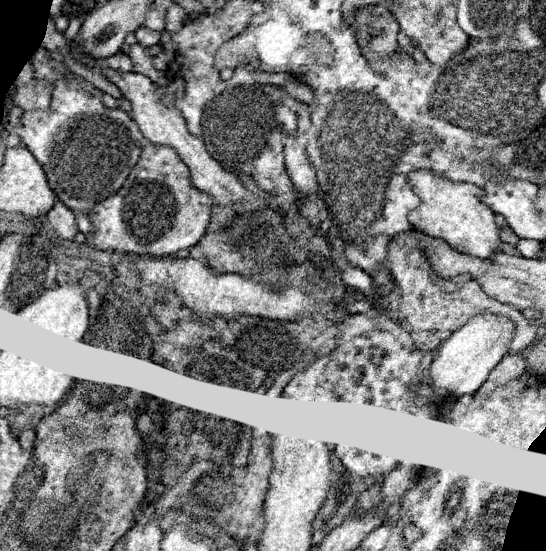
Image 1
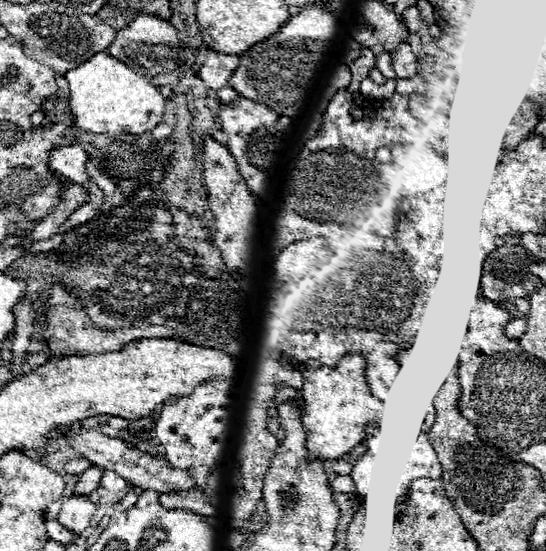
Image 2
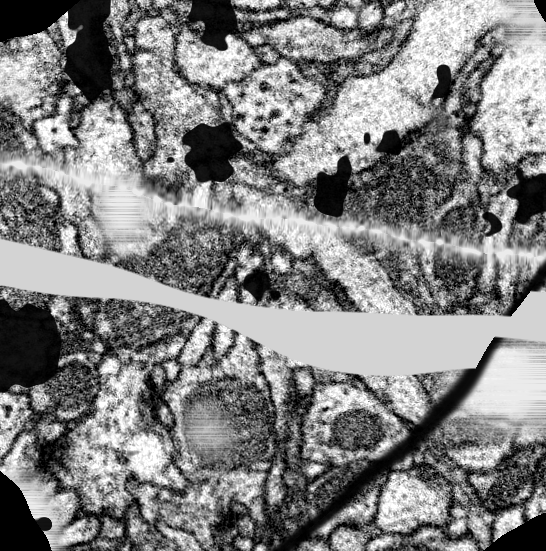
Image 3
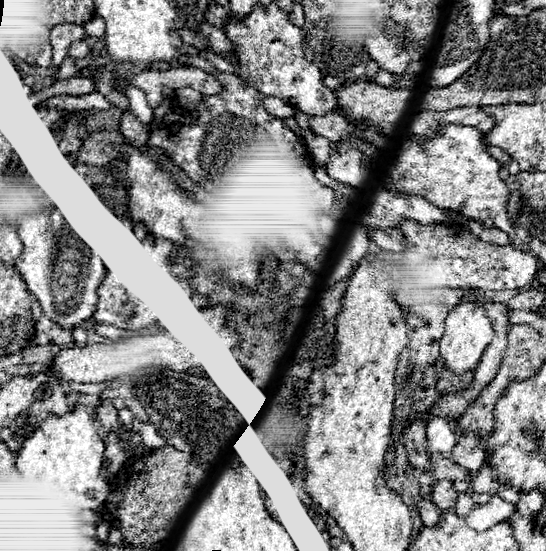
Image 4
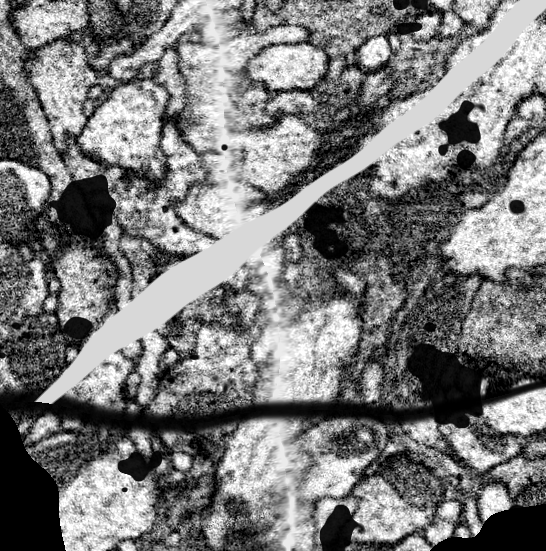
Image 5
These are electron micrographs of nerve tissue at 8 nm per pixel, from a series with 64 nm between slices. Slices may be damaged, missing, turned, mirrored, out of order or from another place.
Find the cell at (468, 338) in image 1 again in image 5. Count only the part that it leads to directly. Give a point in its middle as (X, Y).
(300, 65)

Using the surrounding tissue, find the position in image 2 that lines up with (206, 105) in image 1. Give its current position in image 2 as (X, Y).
(345, 148)

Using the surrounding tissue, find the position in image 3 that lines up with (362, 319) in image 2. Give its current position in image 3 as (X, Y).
(137, 263)

